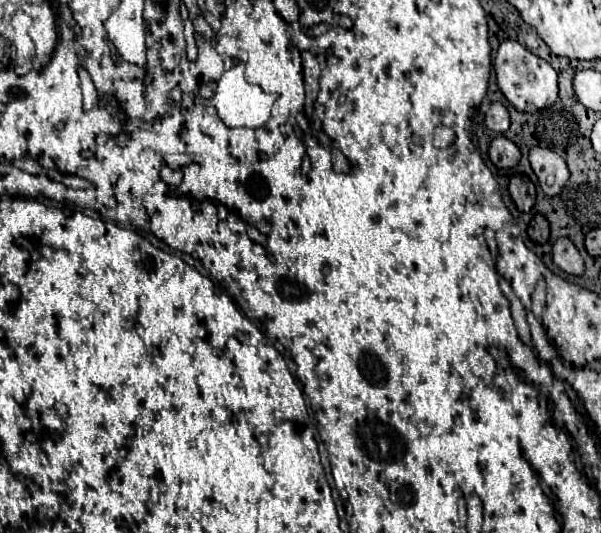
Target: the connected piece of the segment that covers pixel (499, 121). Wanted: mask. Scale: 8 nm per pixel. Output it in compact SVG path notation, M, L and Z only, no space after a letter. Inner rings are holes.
M494 102L490 106L490 110L486 112L486 118L484 118L484 126L492 132L506 132L508 126L510 126L510 118L508 118L508 112L506 108L500 104L500 102Z

